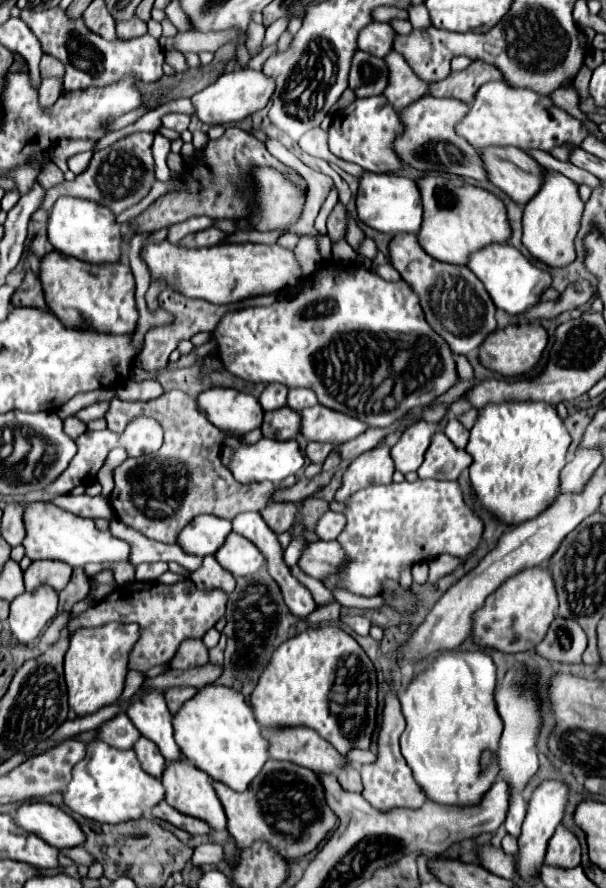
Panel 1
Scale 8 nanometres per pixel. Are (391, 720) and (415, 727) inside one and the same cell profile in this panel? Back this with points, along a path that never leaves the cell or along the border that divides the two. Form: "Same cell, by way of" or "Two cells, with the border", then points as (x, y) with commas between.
Two cells, with the border (399, 695), (401, 709), (406, 719), (405, 730), (399, 739), (400, 750), (404, 760), (406, 760), (411, 768), (416, 784), (426, 795), (427, 801)

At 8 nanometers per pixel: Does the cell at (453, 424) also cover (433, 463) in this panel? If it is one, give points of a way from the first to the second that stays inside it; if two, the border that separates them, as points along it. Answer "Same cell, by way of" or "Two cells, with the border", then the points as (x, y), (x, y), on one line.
Two cells, with the border (444, 424), (445, 428), (443, 431), (452, 441), (452, 444), (456, 448), (466, 449)

